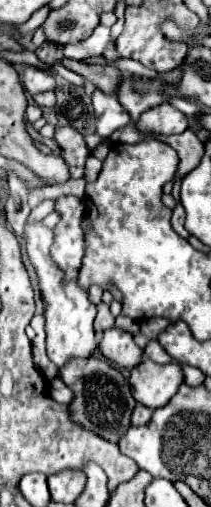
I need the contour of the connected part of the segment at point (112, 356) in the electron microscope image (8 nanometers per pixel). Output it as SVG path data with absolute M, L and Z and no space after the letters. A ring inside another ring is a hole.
M119 327L103 333L103 339L99 341L99 351L107 361L125 369L133 369L143 359L143 351L135 345L133 335Z

